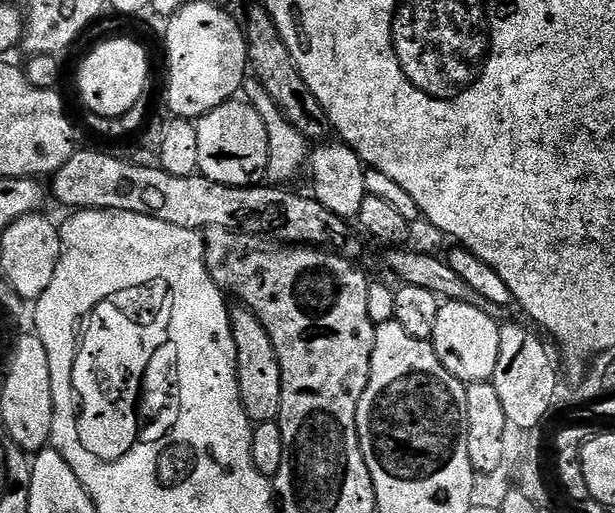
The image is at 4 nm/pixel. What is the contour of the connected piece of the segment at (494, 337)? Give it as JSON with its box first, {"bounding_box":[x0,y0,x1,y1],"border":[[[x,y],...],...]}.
{"bounding_box":[432,301,500,383],"border":[[[455,301],[443,303],[440,315],[436,315],[436,331],[432,338],[434,350],[446,370],[463,383],[489,381],[496,371],[500,355],[500,325],[490,315],[485,309],[468,307],[468,303]]]}

